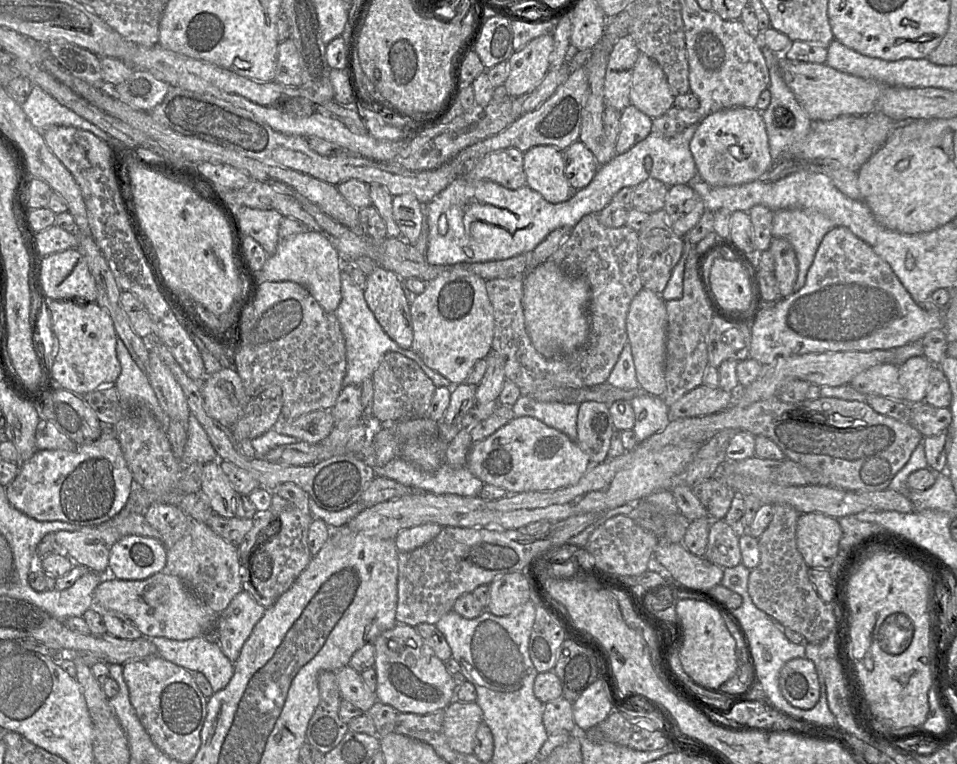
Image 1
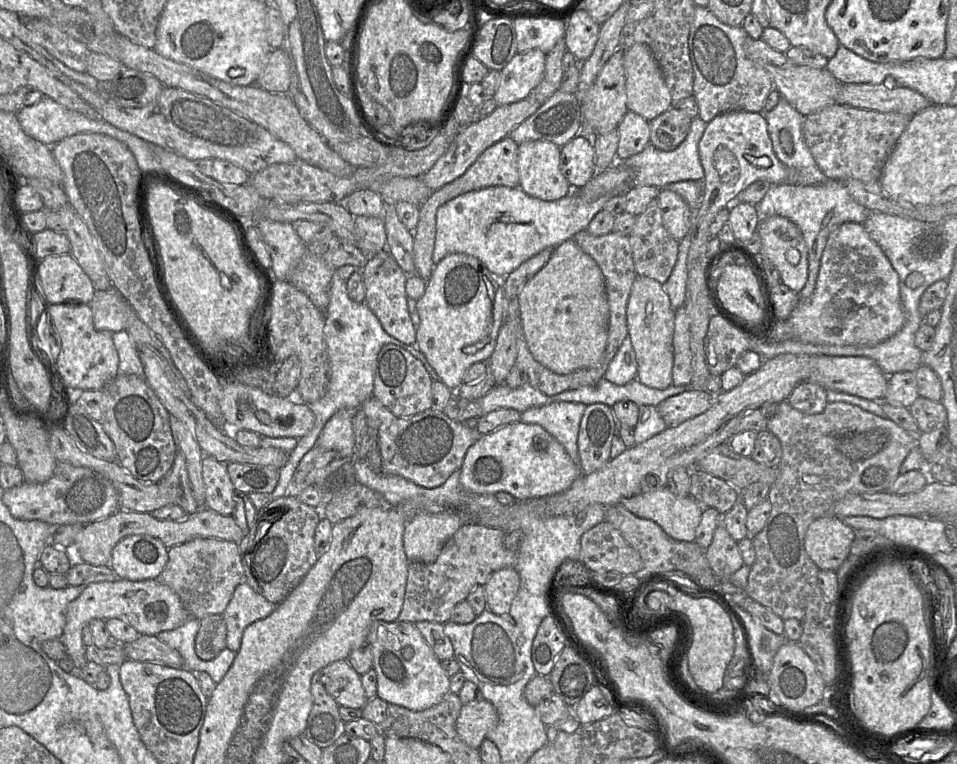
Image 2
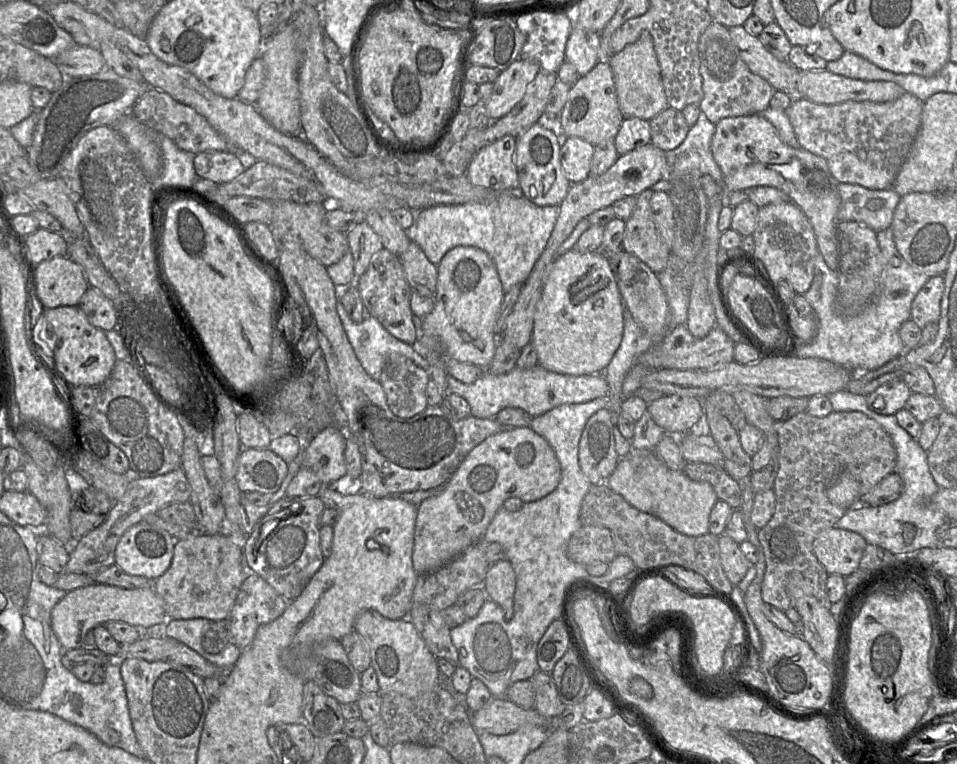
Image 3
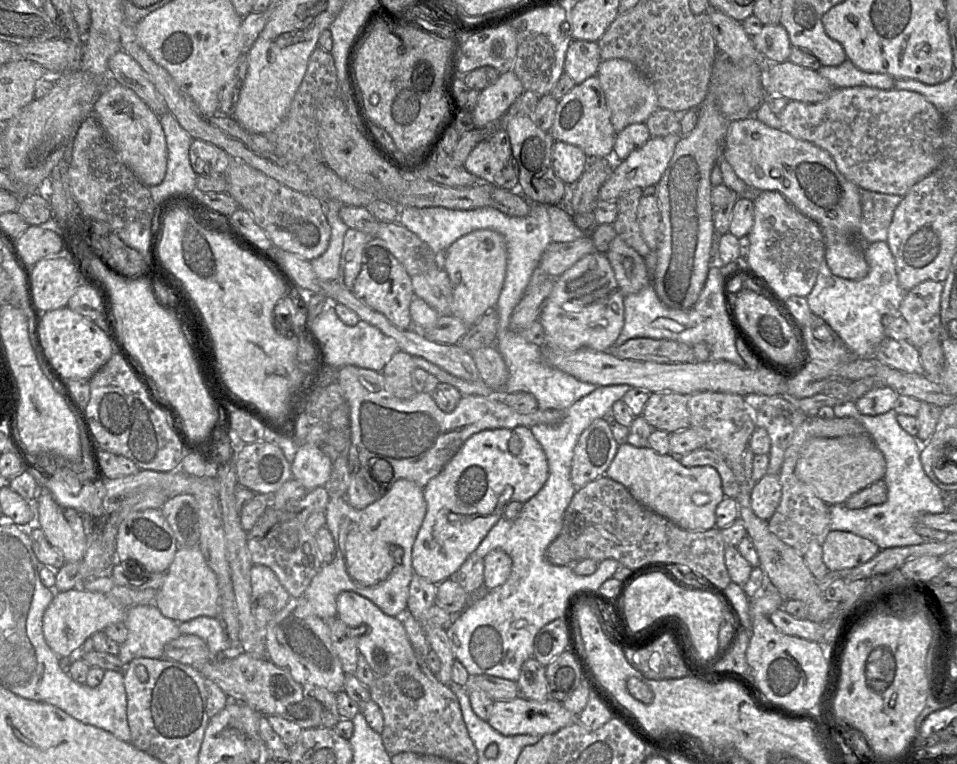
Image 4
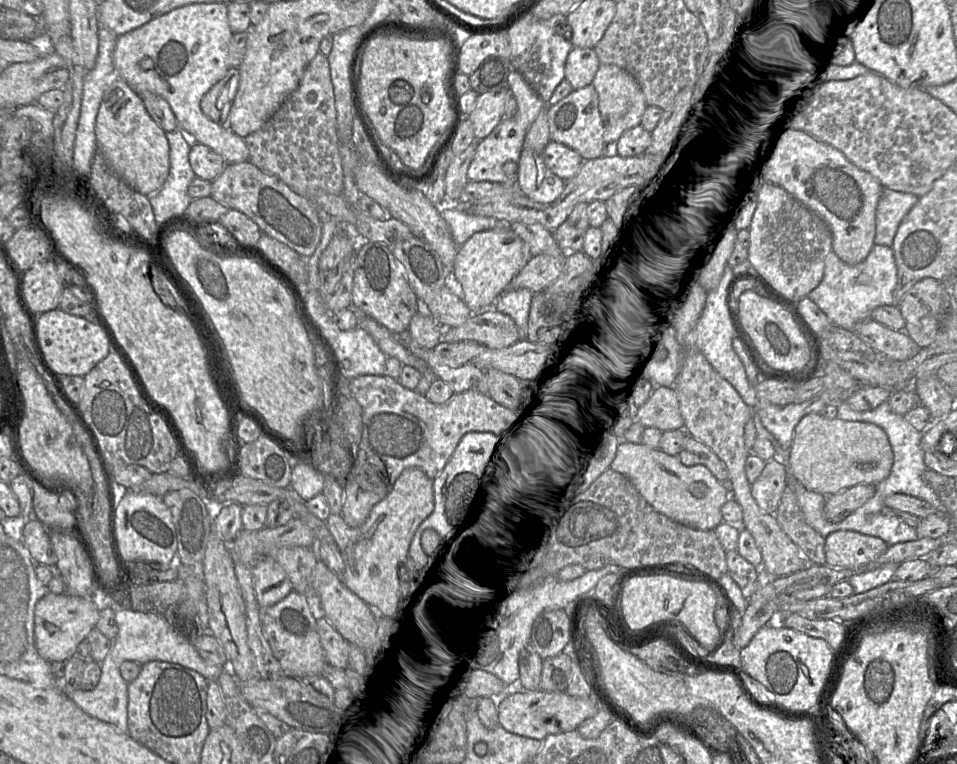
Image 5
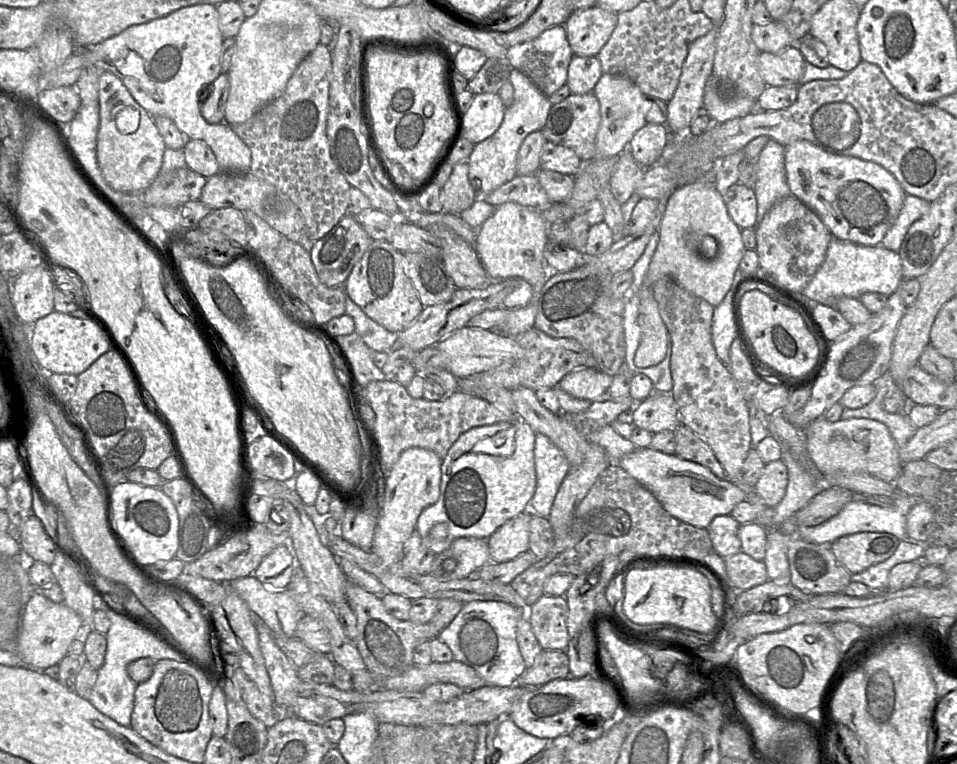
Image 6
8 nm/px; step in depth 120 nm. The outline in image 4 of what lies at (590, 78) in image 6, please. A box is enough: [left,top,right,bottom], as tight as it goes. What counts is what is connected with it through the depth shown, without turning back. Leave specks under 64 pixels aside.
[564,39,601,84]

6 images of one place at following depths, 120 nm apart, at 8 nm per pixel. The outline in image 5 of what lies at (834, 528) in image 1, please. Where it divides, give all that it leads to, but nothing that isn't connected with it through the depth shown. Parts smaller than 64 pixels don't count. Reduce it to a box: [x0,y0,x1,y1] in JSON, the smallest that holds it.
[825,530,889,568]

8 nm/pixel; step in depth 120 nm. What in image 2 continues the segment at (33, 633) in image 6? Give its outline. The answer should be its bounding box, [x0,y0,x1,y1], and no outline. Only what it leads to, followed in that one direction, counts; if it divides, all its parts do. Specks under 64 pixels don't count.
[60,579,190,672]

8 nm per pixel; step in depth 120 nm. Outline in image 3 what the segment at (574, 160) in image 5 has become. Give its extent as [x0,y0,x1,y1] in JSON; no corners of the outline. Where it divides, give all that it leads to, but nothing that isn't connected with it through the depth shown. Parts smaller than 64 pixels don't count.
[560,137,595,184]

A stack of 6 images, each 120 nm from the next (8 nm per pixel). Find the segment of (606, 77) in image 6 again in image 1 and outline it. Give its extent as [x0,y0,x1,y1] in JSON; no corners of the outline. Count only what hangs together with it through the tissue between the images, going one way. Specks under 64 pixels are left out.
[630,52,674,119]

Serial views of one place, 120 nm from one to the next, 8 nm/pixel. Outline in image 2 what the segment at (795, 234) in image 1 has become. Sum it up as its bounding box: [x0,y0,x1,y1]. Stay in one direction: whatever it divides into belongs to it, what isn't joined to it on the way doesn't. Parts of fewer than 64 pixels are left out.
[756,180,872,295]

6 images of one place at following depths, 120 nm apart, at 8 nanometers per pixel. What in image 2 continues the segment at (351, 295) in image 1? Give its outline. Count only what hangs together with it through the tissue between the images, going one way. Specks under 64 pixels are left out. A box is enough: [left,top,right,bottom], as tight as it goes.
[269,270,429,501]

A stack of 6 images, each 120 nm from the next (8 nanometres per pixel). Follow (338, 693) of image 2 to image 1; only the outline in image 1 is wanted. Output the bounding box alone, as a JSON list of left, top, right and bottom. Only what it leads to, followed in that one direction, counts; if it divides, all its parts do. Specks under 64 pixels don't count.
[336,665,378,713]

